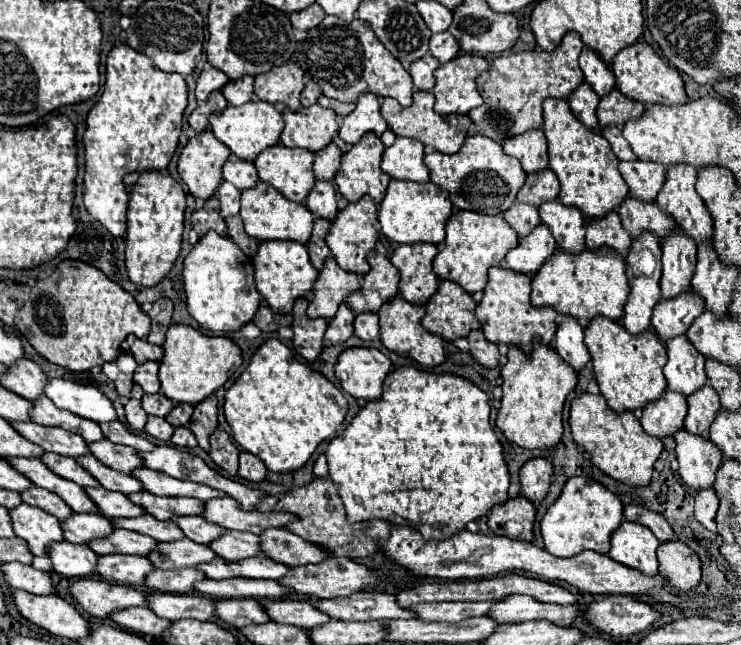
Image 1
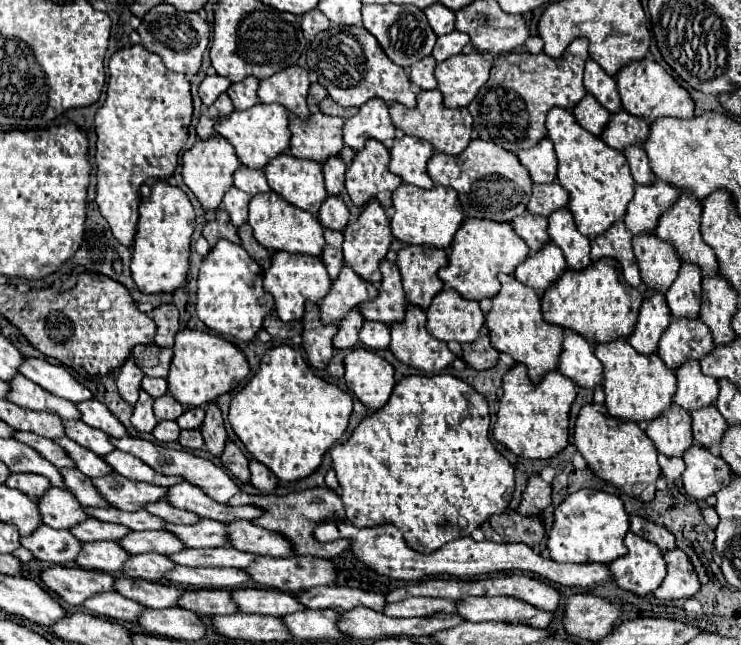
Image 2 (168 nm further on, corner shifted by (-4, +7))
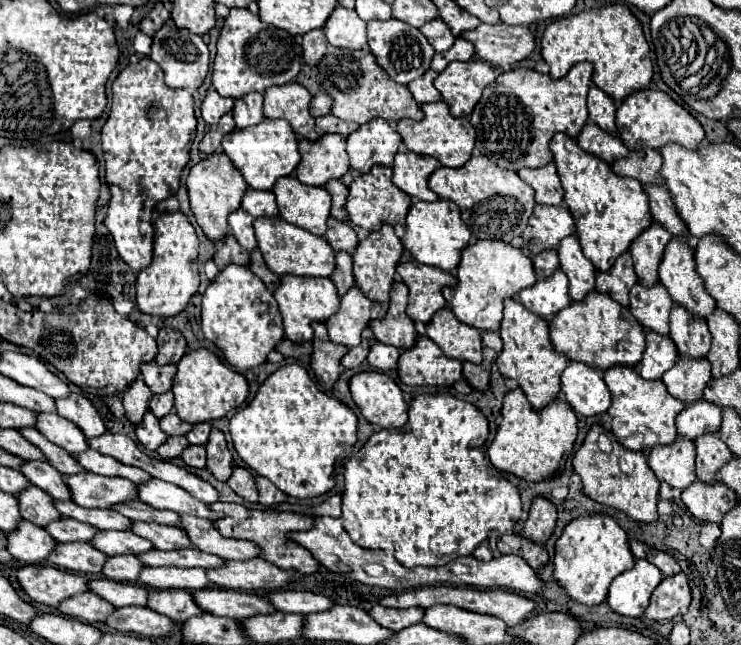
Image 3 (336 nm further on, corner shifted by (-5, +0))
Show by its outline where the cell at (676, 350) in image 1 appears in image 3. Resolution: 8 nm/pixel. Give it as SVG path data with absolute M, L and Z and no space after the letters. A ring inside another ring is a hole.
M704 398L686 404L686 408L676 418L678 434L690 440L718 430L720 422L722 422L722 408L718 408L718 404L708 404Z

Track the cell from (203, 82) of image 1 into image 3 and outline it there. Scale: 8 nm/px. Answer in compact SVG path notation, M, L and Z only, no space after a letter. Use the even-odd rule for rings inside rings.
M210 88L204 102L202 102L202 118L206 120L208 126L218 124L220 116L228 114L232 110L232 106L234 106L232 98L224 98L214 88Z

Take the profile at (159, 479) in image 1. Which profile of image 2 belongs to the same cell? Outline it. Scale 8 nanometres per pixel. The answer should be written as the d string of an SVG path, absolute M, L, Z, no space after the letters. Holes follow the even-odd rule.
M117 449L113 453L107 453L103 457L103 461L107 465L111 465L123 477L133 479L133 481L145 481L145 483L153 483L153 485L161 485L161 487L171 487L171 485L183 481L181 477L165 477L165 475L159 475L153 469L149 469L149 465L145 465L141 459L137 459L133 455L127 455L123 451L117 451Z

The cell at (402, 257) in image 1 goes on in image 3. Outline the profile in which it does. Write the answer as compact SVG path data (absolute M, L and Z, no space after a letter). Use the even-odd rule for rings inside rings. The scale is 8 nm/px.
M420 262L398 264L396 272L400 274L402 282L410 288L408 308L406 308L408 316L414 322L428 324L434 312L438 312L446 304L442 296L442 286L454 284L456 282L454 274Z

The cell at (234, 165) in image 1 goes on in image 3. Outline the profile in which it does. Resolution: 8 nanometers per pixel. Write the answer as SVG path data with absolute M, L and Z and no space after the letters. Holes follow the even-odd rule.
M248 188L244 198L242 198L242 208L246 208L246 212L250 212L254 218L258 216L278 216L278 208L276 208L276 198L272 192L258 192Z

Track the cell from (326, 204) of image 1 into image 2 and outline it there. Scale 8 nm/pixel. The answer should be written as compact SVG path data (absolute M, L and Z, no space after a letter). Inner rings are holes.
M329 195L329 197L323 201L317 219L319 219L319 223L321 223L323 227L327 227L327 229L343 231L345 225L349 223L349 209L345 207L345 203L343 203L341 197Z

